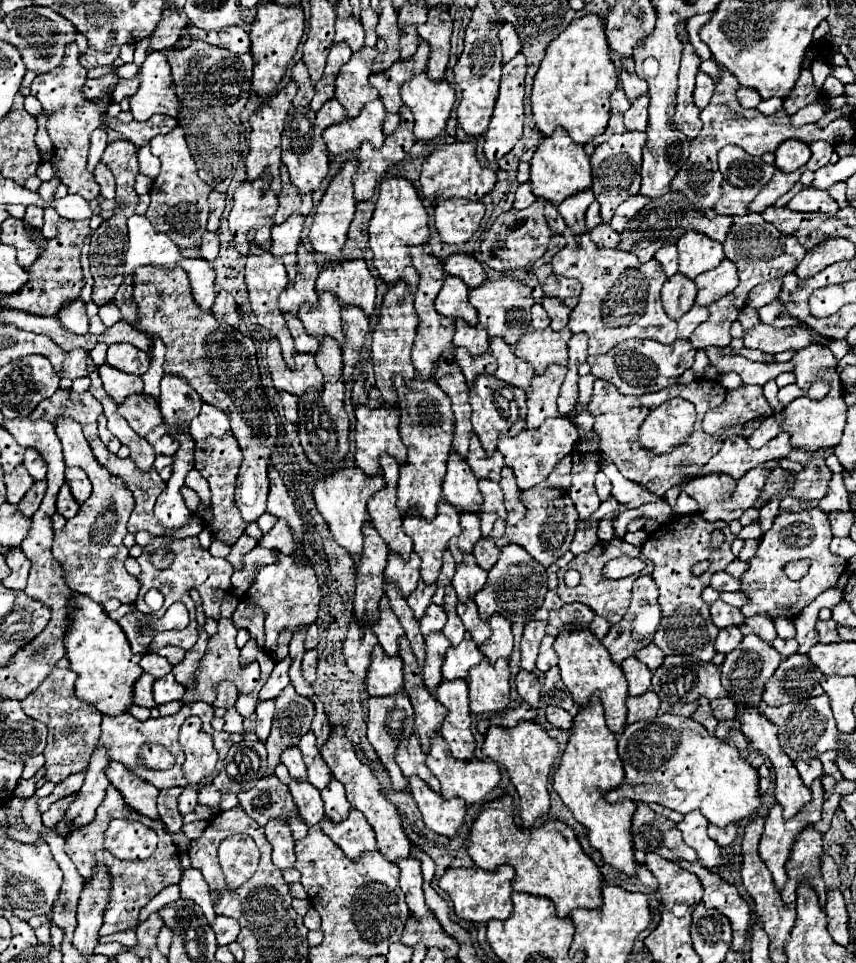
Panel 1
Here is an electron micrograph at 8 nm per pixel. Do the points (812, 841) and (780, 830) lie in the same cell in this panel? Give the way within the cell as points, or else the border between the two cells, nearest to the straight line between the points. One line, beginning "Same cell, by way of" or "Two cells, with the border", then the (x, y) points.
Two cells, with the border (781, 891), (788, 881), (786, 864), (792, 853), (792, 848), (799, 835), (810, 824), (814, 825)

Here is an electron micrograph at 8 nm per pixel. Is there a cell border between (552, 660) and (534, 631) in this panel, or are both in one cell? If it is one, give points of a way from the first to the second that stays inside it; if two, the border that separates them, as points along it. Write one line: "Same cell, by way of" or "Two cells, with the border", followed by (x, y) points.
Two cells, with the border (536, 669), (539, 647), (542, 643), (542, 640), (547, 635)

